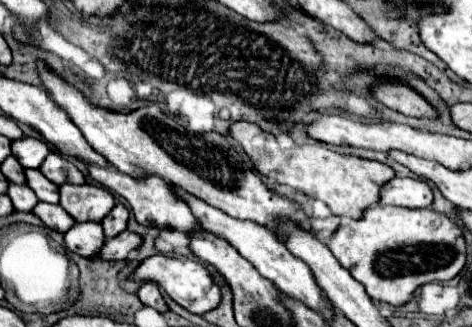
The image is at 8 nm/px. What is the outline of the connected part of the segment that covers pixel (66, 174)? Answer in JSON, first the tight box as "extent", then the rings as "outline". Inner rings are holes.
{"extent":[40,152,84,186],"outline":[[[50,152],[44,160],[44,164],[40,166],[40,172],[58,186],[64,182],[84,184],[84,174],[68,158],[64,158],[60,152]]]}

